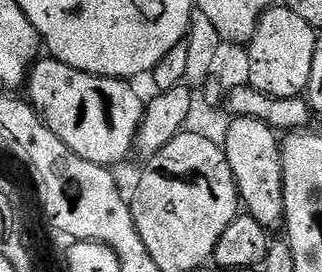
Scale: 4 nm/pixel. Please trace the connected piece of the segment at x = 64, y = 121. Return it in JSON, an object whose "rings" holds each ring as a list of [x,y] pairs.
{"rings":[[[40,59],[33,64],[32,72],[28,74],[26,82],[26,97],[37,115],[82,159],[90,159],[90,163],[98,163],[105,167],[116,167],[116,164],[123,159],[127,153],[133,152],[136,136],[140,130],[140,124],[144,118],[146,108],[145,98],[140,98],[131,89],[127,80],[119,77],[99,77],[90,75],[86,71],[78,71],[66,63],[55,59]]]}

